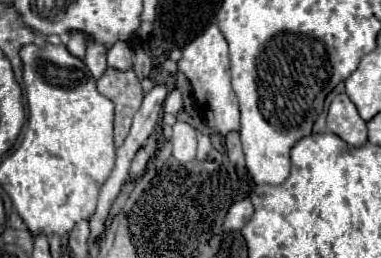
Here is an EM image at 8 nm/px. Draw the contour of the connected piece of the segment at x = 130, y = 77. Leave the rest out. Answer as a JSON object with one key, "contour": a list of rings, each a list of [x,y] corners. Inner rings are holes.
{"contour":[[[108,68],[106,74],[98,80],[98,92],[114,102],[116,106],[116,120],[114,120],[114,144],[120,146],[130,130],[132,116],[138,112],[142,104],[142,88],[134,74],[134,70],[120,72]]]}

